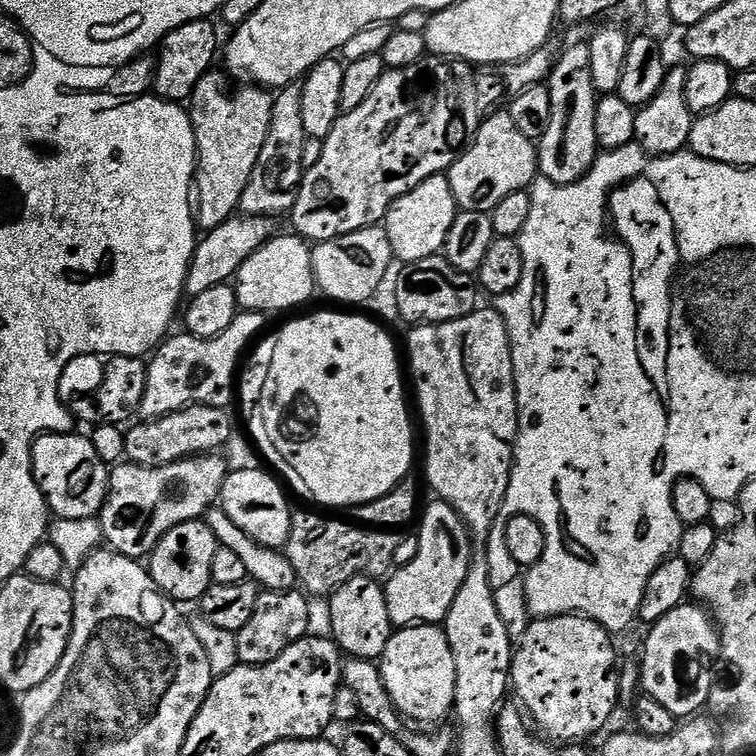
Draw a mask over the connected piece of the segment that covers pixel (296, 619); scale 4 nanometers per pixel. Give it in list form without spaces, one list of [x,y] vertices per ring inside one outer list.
[[[300,590],[261,591],[254,606],[254,614],[250,614],[250,622],[246,622],[242,630],[235,632],[240,664],[249,668],[260,668],[263,664],[274,662],[274,658],[278,658],[287,648],[294,646],[294,642],[309,635],[308,623],[312,620],[312,612],[308,609],[307,599],[309,600],[309,597]]]

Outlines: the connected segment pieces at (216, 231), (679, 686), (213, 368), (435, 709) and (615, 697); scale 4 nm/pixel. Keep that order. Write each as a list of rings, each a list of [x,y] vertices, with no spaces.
[[[237,214],[222,222],[222,226],[211,229],[205,235],[208,237],[205,240],[203,237],[197,243],[196,253],[192,256],[192,264],[188,268],[188,277],[184,283],[185,293],[194,297],[210,290],[210,286],[229,283],[246,262],[246,258],[250,258],[250,254],[254,254],[277,235],[278,228],[272,224],[275,223],[267,216]]]
[[[696,602],[680,604],[670,614],[656,621],[647,629],[648,637],[644,640],[644,660],[639,661],[640,683],[643,695],[654,698],[654,702],[662,702],[670,714],[678,718],[692,718],[697,715],[699,708],[703,709],[712,693],[714,681],[712,672],[708,669],[708,655],[719,653],[720,634],[716,631],[715,623],[707,608]]]
[[[241,310],[236,313],[234,322],[230,322],[230,326],[226,326],[226,330],[214,338],[169,335],[155,349],[151,357],[153,360],[147,361],[146,394],[142,394],[139,419],[162,418],[166,414],[182,410],[188,404],[228,408],[232,400],[232,379],[236,376],[240,355],[247,350],[248,343],[263,330],[264,320],[265,313]]]
[[[418,624],[393,631],[384,655],[380,657],[380,679],[384,681],[384,689],[392,700],[397,712],[405,721],[417,720],[420,726],[436,726],[439,720],[449,719],[454,708],[454,654],[450,654],[450,642],[446,638],[443,627],[434,624]]]
[[[577,615],[533,619],[526,634],[519,637],[512,654],[510,688],[514,696],[516,692],[517,698],[521,700],[519,703],[523,711],[532,715],[531,723],[549,741],[584,742],[580,740],[602,731],[607,726],[616,704],[621,703],[616,648],[612,645],[612,640],[613,633],[606,631],[598,622],[594,622],[589,616]]]

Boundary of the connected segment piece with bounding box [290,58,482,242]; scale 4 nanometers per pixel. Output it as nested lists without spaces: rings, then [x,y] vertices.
[[[428,58],[409,68],[394,68],[385,71],[384,76],[378,82],[378,86],[374,86],[374,90],[370,90],[370,98],[366,98],[366,102],[362,102],[362,106],[358,106],[358,110],[343,113],[340,119],[336,121],[334,130],[330,130],[330,134],[324,140],[322,158],[318,158],[318,162],[313,168],[305,171],[304,180],[300,184],[296,201],[290,213],[292,224],[296,227],[293,228],[295,235],[308,242],[319,242],[333,240],[346,234],[354,234],[354,230],[377,227],[383,221],[388,208],[398,198],[402,198],[402,194],[406,194],[414,186],[426,182],[426,178],[447,173],[452,163],[460,156],[465,145],[475,140],[476,132],[480,129],[481,119],[482,108],[476,99],[476,77],[473,65],[465,64],[462,60],[449,59],[447,62],[441,62],[436,58]]]

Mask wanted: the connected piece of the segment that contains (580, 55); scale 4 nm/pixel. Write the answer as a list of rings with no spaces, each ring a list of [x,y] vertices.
[[[587,43],[572,44],[555,57],[548,74],[550,90],[550,127],[538,141],[538,172],[555,184],[573,184],[594,166],[598,145],[594,134],[594,114],[598,93],[590,78],[590,50]]]

